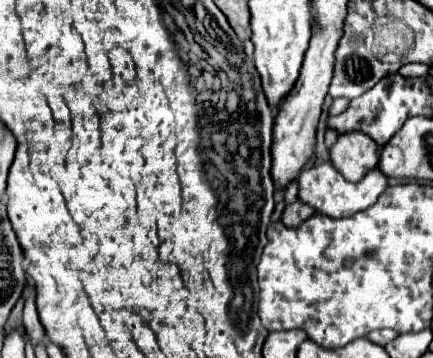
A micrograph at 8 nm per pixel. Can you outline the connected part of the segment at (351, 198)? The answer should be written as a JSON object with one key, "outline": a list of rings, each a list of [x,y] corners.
{"outline":[[[331,163],[315,165],[299,175],[299,199],[303,199],[315,211],[325,213],[329,217],[351,217],[357,211],[367,209],[371,203],[379,199],[379,195],[385,189],[387,189],[387,177],[383,177],[379,169],[371,169],[359,183],[349,183]]]}

